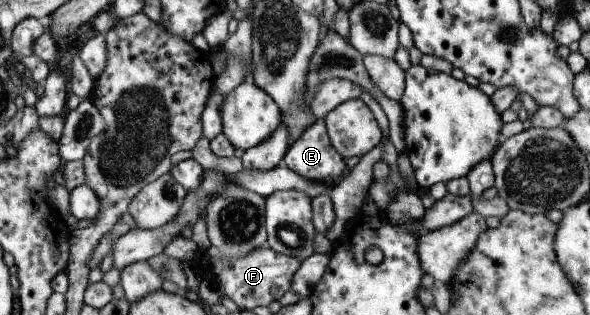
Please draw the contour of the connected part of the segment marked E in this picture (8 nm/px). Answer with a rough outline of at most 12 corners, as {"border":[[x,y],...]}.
{"border":[[318,119],[280,163],[308,182],[331,185],[343,159]]}

